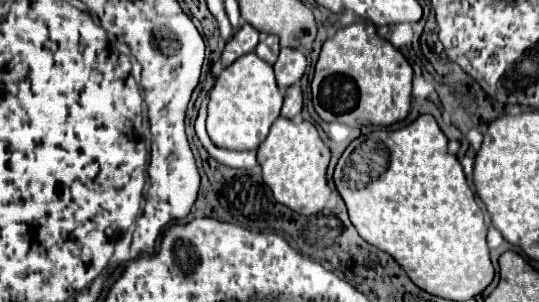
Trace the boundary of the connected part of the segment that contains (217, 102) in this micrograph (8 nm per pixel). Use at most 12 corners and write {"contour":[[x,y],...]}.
{"contour":[[256,53],[220,73],[208,135],[258,149],[280,115],[272,65]]}

